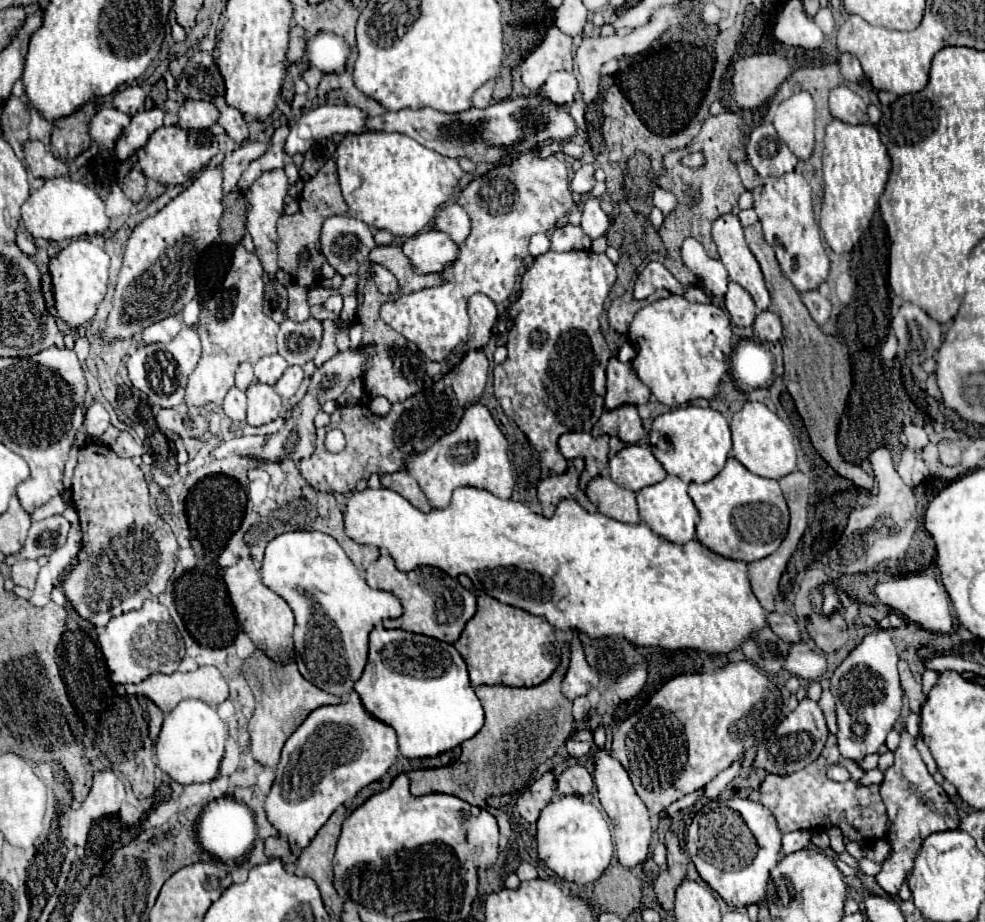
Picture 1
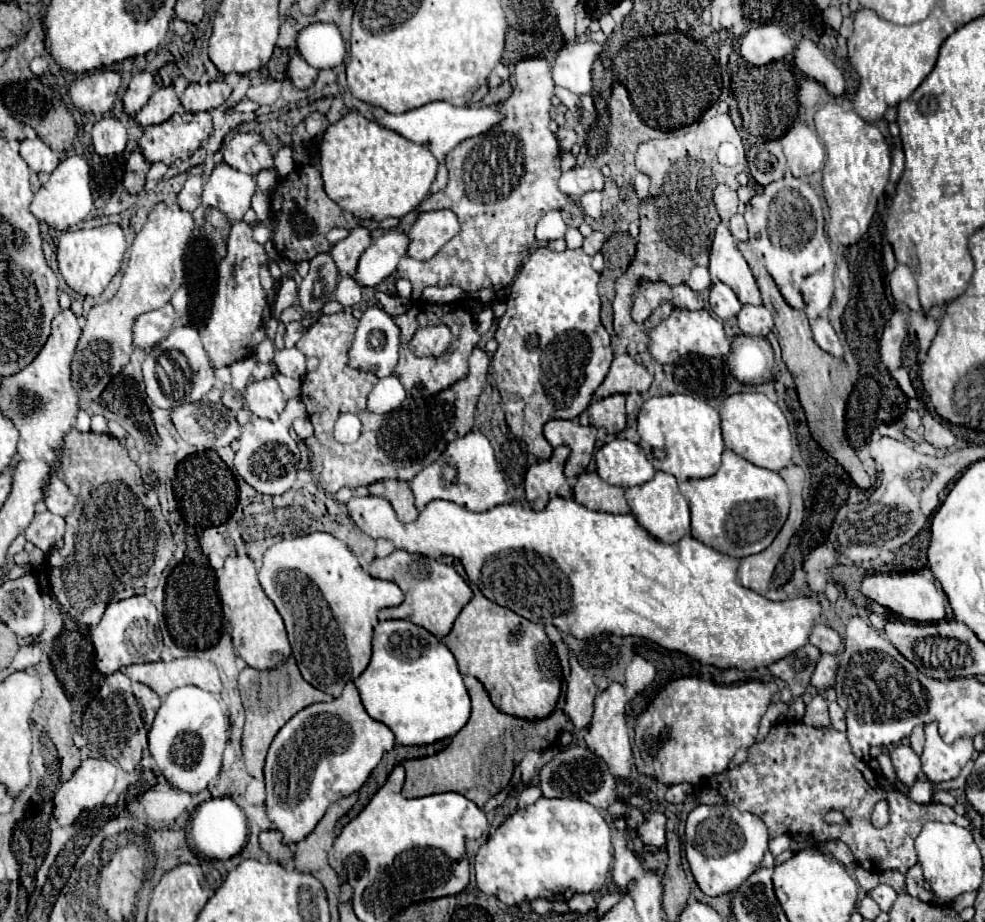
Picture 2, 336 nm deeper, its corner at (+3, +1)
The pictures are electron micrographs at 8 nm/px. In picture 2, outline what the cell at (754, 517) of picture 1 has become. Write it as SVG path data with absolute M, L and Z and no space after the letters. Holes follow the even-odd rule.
M731 449L723 451L723 461L715 475L683 481L679 483L679 489L691 509L691 535L737 559L767 549L781 531L789 513L789 491L779 473L761 469Z

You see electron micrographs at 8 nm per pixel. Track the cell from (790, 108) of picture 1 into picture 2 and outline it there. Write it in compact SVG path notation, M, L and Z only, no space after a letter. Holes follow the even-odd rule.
M795 123L783 137L781 145L787 165L795 177L807 177L823 167L825 147L817 133L805 123Z

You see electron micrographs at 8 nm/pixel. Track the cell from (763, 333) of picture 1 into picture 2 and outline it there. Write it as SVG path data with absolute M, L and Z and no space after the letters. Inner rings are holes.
M745 305L743 311L739 311L739 315L737 315L737 325L745 335L767 337L775 323L773 323L773 315L763 305L759 305L759 307Z

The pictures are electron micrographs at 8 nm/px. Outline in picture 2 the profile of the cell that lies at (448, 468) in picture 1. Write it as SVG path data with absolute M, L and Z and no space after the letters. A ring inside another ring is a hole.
M471 431L465 437L449 443L435 463L419 471L411 481L411 491L415 495L415 505L419 511L423 511L425 505L433 499L455 501L471 511L487 511L505 503L507 483L499 471L489 439L479 431Z

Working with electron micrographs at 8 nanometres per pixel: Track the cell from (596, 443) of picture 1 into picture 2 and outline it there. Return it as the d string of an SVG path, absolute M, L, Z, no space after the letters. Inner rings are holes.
M551 419L545 423L545 439L551 443L551 447L567 445L571 449L571 455L565 465L565 477L575 479L581 475L595 451L595 429L583 427L577 421L563 421L563 419Z

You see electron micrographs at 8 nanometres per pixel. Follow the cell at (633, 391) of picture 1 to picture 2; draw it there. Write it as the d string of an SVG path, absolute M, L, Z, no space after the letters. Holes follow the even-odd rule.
M615 355L605 381L595 391L595 399L605 399L615 393L645 393L651 381L653 377L643 365L637 365L629 355Z

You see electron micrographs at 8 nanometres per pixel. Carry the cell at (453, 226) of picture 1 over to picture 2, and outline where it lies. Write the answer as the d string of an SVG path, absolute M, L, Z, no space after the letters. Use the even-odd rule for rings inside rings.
M449 209L421 213L411 227L411 251L409 257L431 259L449 239L459 233L457 215Z

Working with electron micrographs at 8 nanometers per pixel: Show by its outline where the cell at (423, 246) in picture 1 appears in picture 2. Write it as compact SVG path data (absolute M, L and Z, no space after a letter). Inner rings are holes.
M387 231L377 241L373 241L361 255L355 281L363 287L375 287L385 277L393 275L399 259L407 255L411 237L403 231Z

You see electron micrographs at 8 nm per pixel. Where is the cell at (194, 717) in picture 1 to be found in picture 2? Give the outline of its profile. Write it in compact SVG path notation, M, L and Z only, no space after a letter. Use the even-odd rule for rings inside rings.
M179 687L163 697L149 731L149 751L165 779L187 793L203 791L221 769L223 749L229 739L223 709L215 695L199 687Z

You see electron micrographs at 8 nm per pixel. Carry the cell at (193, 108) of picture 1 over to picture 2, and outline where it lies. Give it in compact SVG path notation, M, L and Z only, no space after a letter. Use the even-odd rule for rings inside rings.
M213 81L207 85L199 85L199 83L191 83L185 93L181 95L181 105L185 107L185 111L189 113L199 113L199 111L211 111L217 109L225 103L225 99L229 97L231 89L221 81Z

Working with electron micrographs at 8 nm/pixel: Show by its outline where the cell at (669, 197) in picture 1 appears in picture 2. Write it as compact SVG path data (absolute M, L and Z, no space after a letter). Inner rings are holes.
M637 173L637 177L635 177L635 191L637 191L639 201L645 201L649 197L649 179L647 179L647 175Z

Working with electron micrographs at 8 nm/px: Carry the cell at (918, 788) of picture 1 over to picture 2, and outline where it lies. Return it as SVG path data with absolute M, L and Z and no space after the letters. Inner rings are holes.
M897 745L895 751L891 753L891 761L895 767L897 777L905 783L905 785L913 785L921 773L921 759L919 755L909 747L909 745Z

